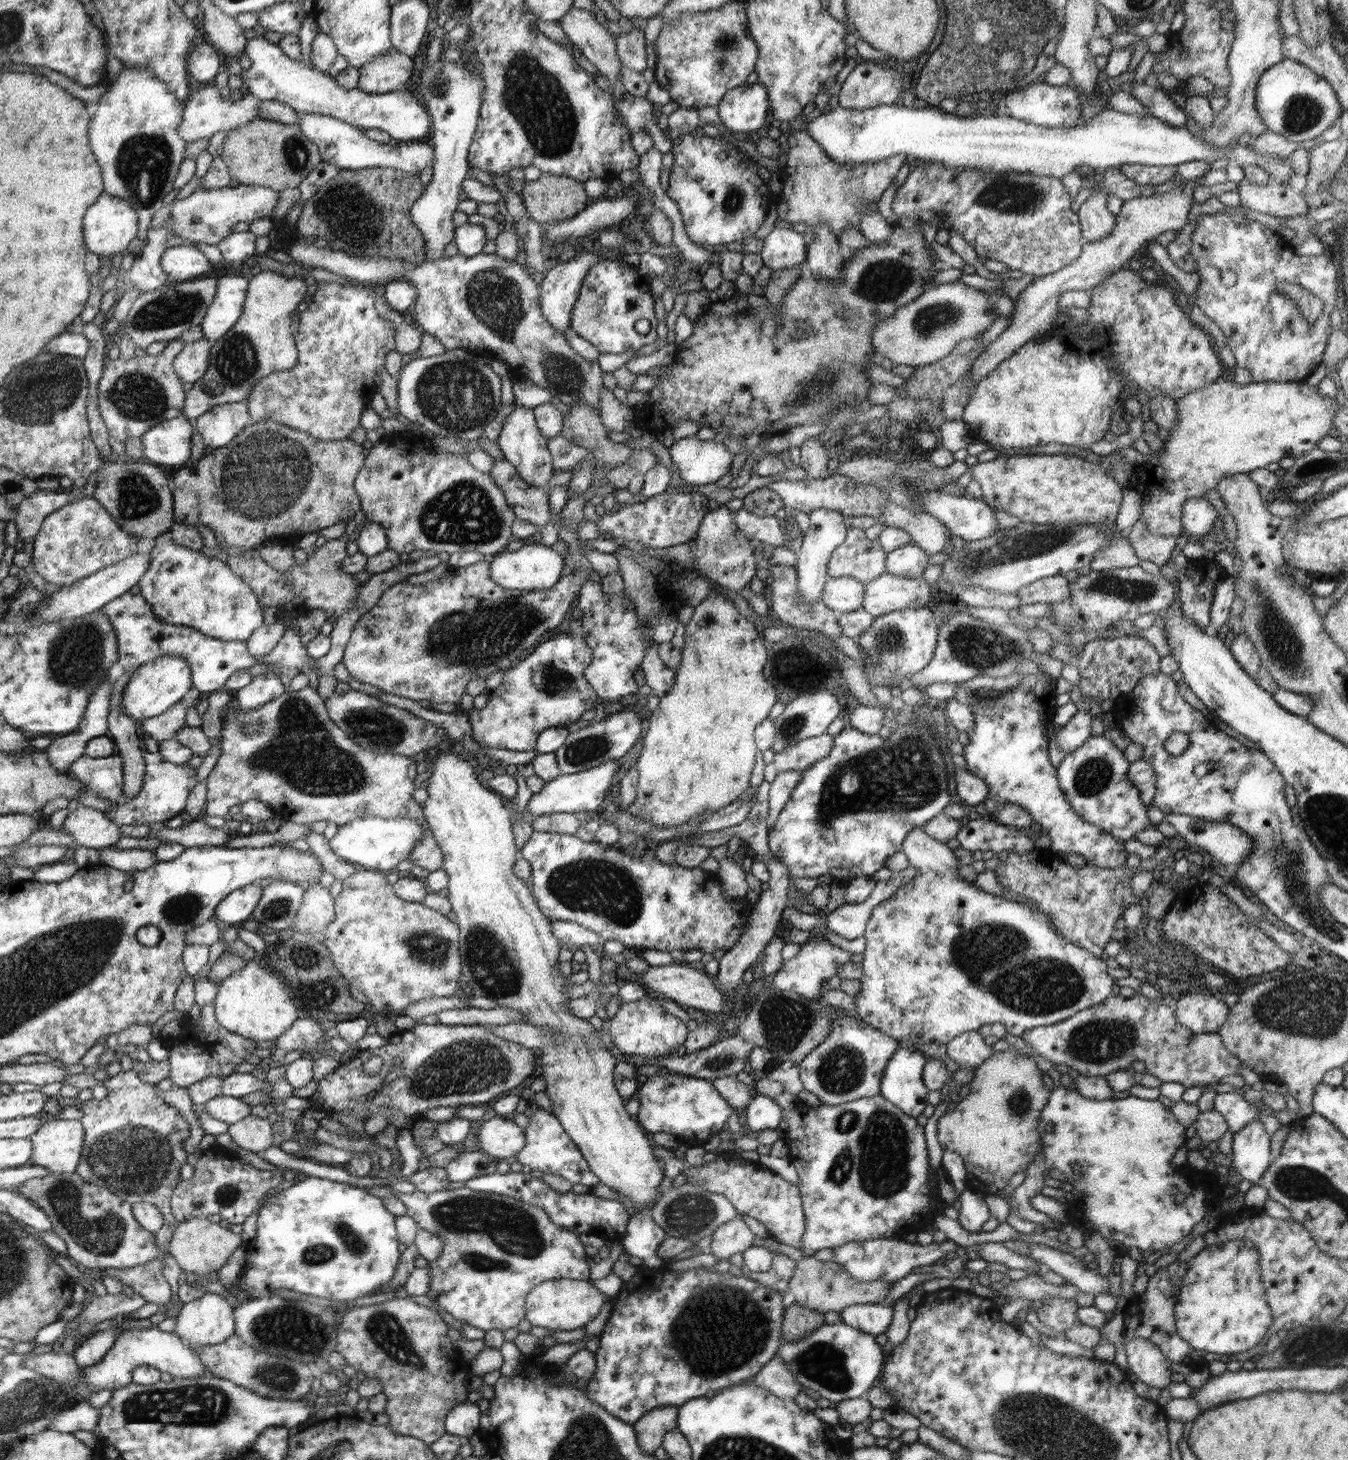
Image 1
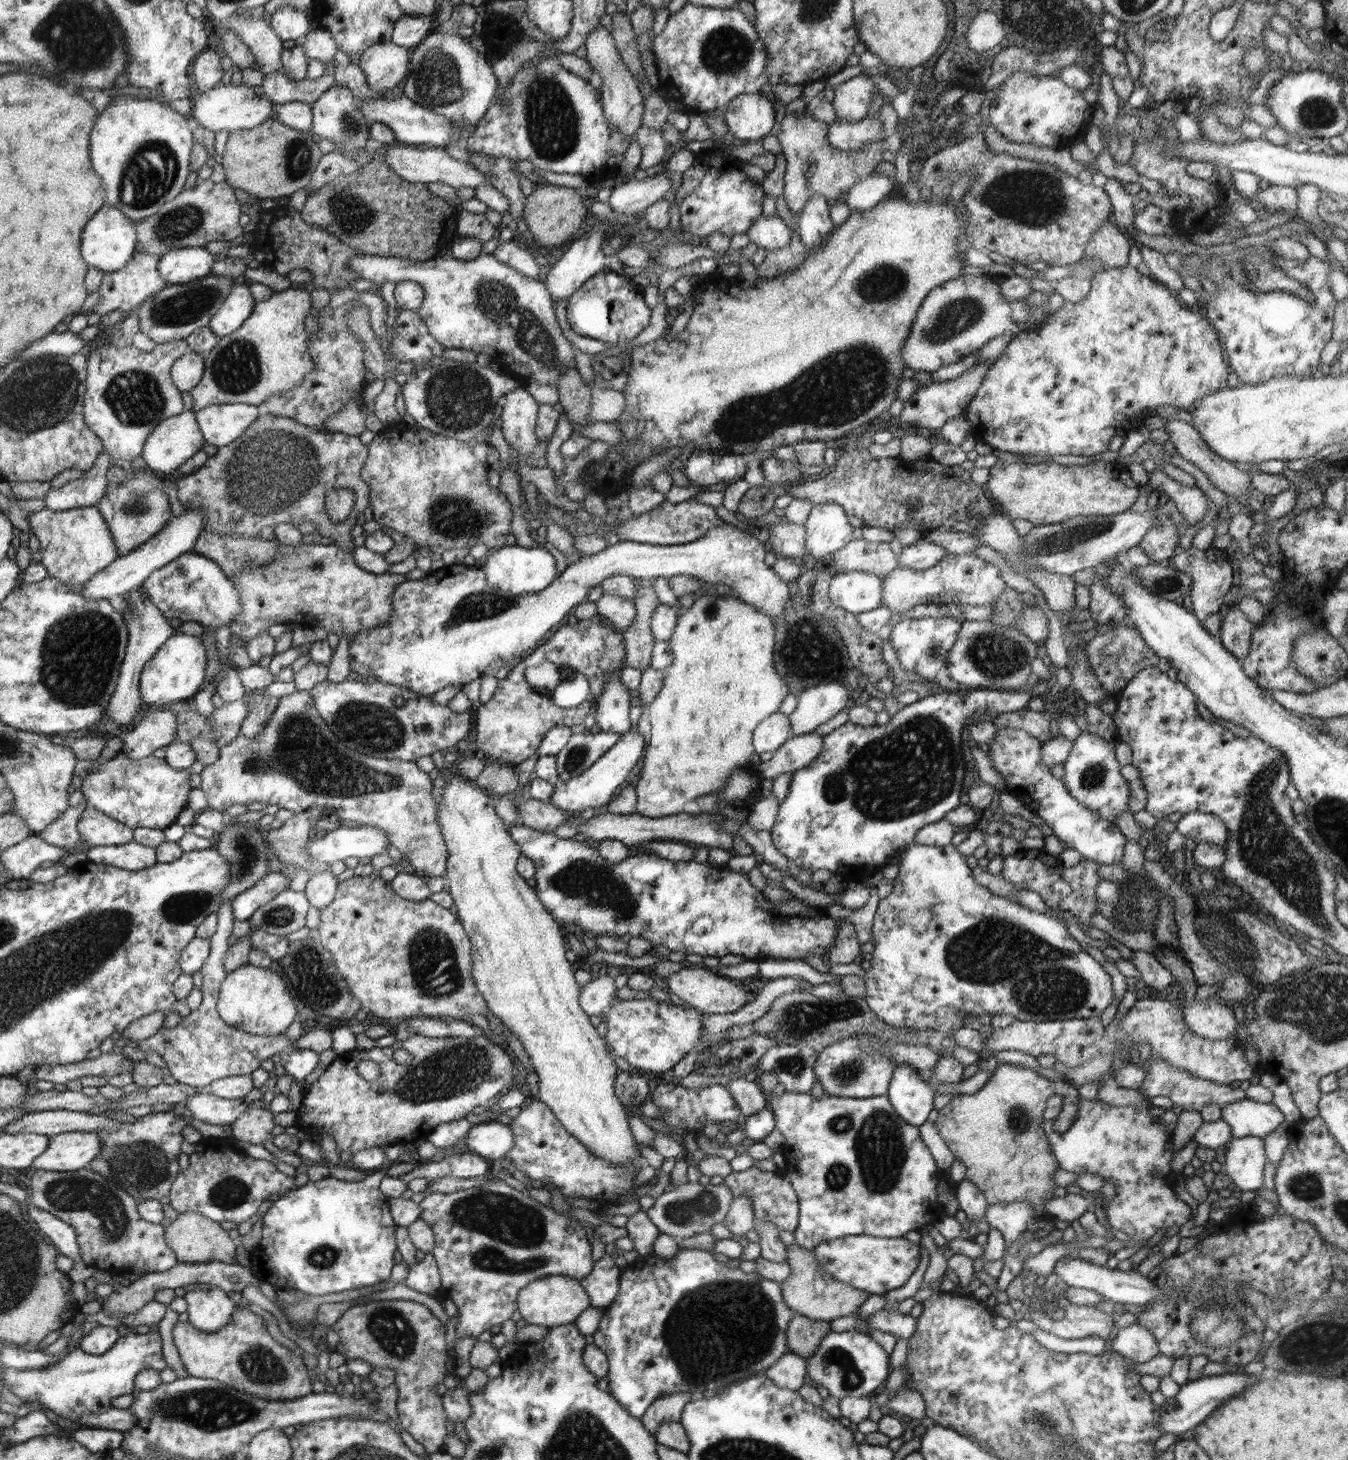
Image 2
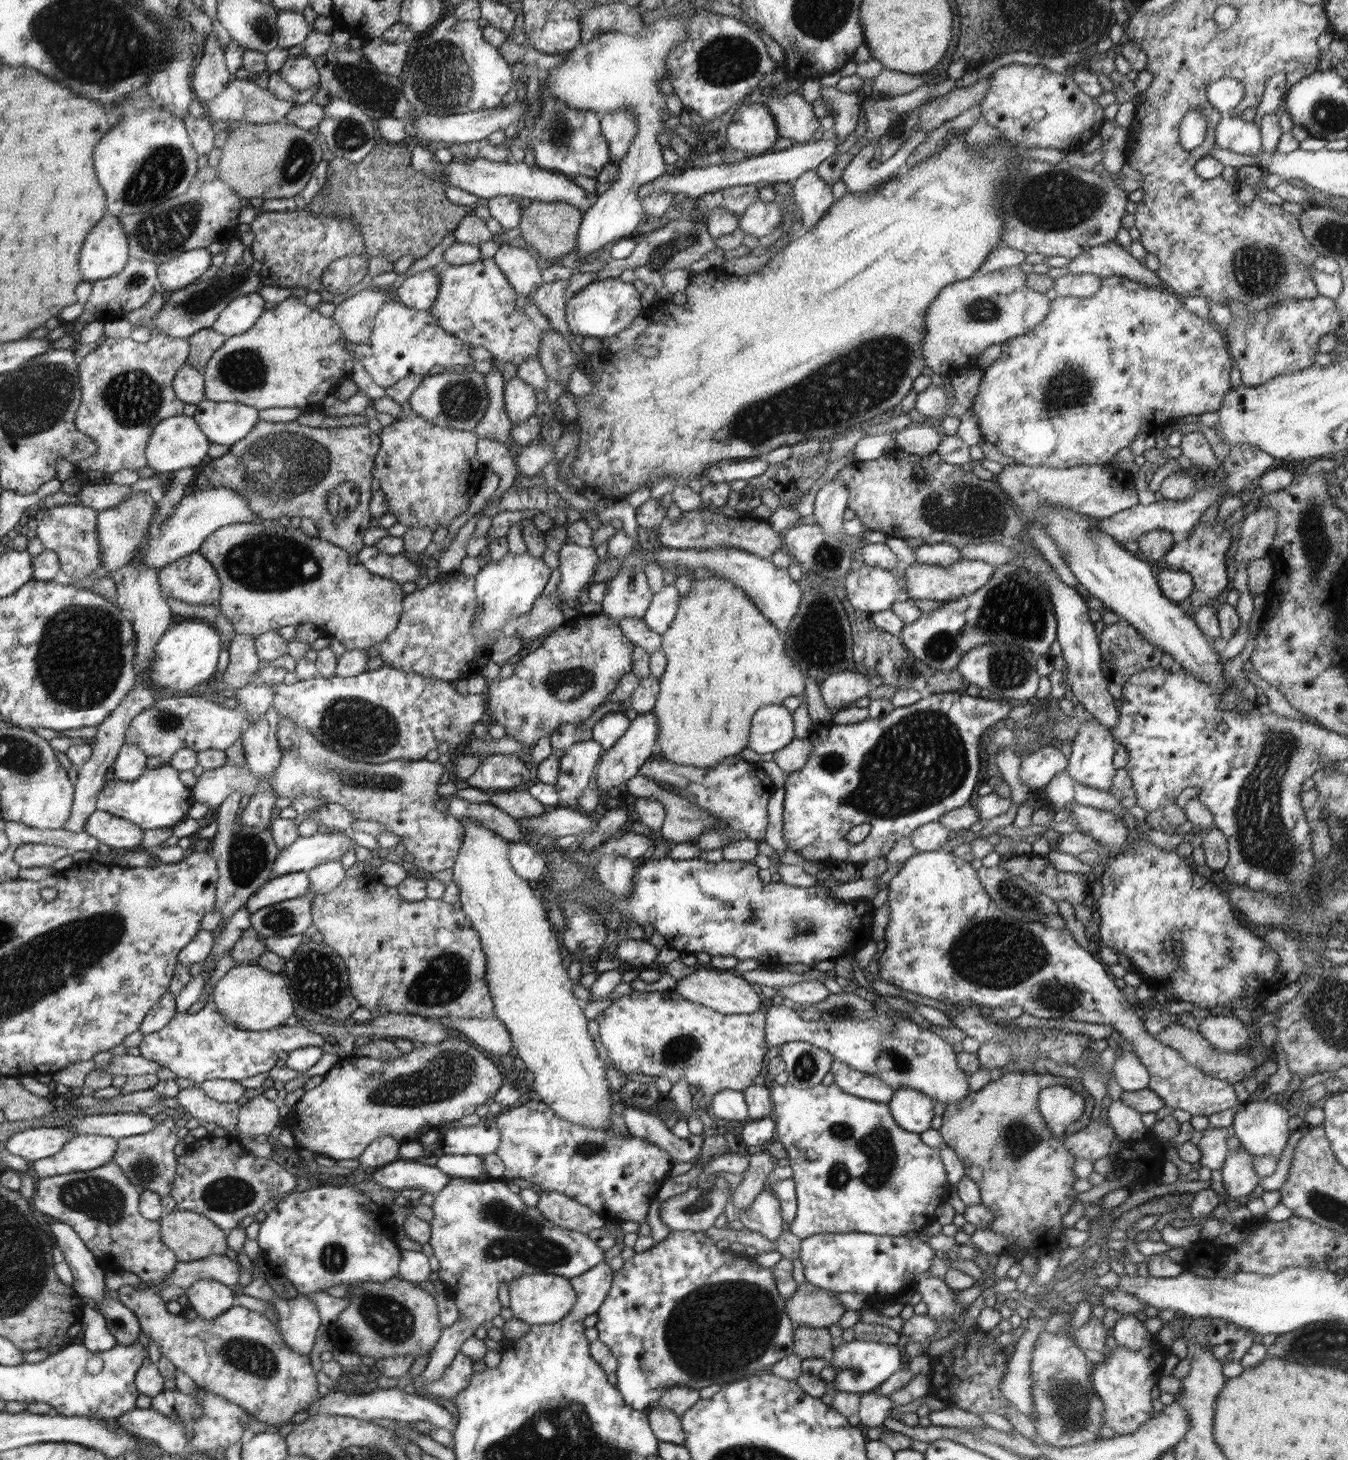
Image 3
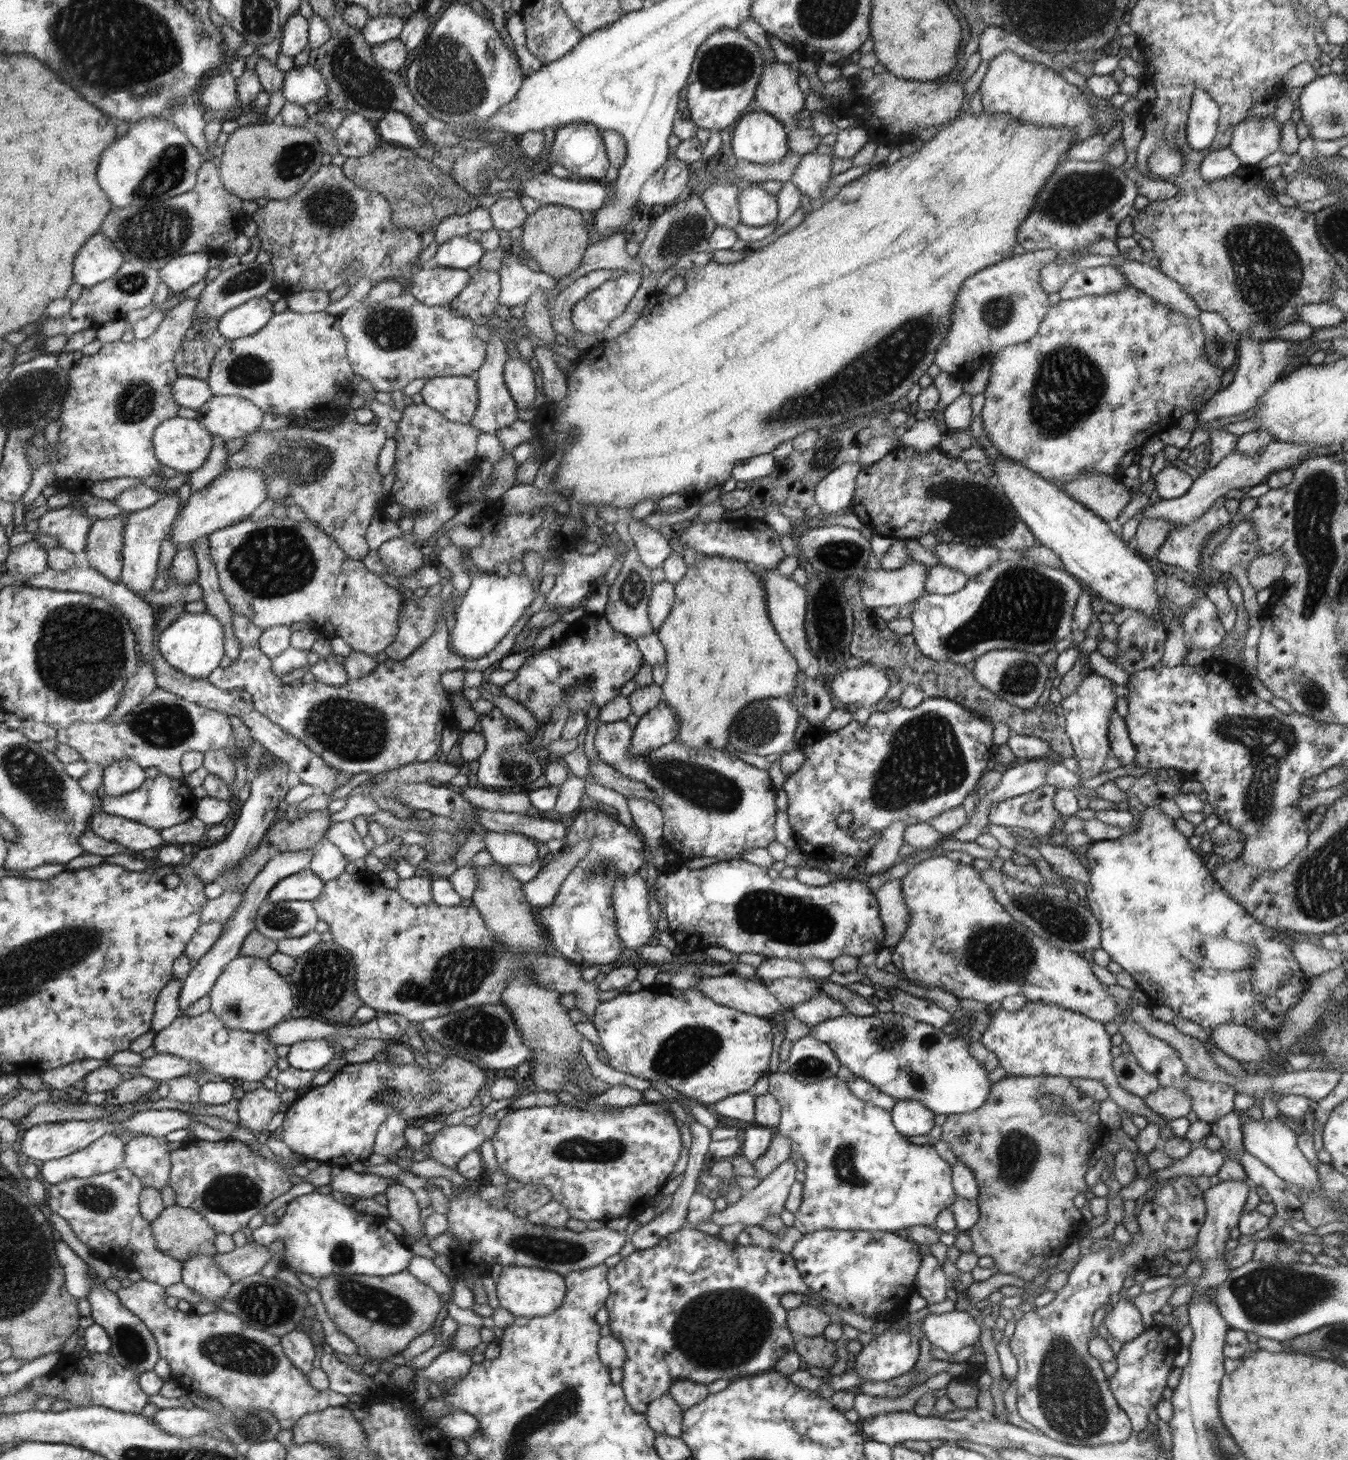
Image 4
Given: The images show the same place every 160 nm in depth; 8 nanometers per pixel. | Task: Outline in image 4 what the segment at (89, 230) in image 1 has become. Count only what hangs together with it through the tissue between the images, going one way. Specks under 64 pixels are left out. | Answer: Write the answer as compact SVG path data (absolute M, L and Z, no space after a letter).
M100 232L95 237L90 238L87 244L83 246L83 249L80 250L80 256L76 256L75 259L76 284L81 284L83 288L96 286L119 273L125 260L123 254L120 254L120 250L116 247L115 242L112 242L110 238L106 238Z

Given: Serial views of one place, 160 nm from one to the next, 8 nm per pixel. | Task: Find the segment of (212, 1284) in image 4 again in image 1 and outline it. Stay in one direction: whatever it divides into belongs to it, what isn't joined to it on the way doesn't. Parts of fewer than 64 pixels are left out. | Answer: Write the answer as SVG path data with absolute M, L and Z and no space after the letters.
M207 1293L182 1305L173 1332L191 1349L221 1344L235 1334L234 1314L226 1298Z

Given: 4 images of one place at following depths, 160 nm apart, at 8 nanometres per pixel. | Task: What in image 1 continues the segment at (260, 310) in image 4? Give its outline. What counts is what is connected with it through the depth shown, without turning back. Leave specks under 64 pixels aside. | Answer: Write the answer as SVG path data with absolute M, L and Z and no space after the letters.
M243 276L217 278L216 292L199 325L205 339L216 342L232 330L232 326L243 316L249 284L250 281Z

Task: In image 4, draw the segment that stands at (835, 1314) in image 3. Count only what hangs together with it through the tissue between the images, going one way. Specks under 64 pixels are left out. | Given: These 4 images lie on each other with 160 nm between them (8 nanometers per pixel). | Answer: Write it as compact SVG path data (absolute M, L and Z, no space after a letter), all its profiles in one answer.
M805 1302L798 1308L787 1311L787 1325L796 1337L817 1337L831 1324L830 1315L822 1307Z

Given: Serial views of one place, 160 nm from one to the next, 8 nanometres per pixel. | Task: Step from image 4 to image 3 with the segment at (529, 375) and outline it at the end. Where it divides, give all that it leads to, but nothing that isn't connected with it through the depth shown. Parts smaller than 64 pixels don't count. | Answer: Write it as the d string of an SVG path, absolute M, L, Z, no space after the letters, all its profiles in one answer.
M518 375L508 380L503 393L504 408L514 424L526 422L534 416L536 402L538 402L536 392L527 382L518 378Z

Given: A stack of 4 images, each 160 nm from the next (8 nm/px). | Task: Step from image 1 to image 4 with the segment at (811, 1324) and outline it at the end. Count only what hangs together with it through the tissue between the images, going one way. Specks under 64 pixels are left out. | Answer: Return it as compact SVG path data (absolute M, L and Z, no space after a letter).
M823 1334L817 1337L798 1337L795 1341L795 1351L804 1363L820 1368L831 1368L837 1360L834 1341L827 1340Z

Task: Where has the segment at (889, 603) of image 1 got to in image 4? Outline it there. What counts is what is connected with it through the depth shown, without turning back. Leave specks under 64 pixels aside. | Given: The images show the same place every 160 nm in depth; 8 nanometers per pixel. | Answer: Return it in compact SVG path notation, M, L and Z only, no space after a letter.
M936 565L927 570L925 592L928 594L954 594L962 590L970 579L971 577L958 570Z

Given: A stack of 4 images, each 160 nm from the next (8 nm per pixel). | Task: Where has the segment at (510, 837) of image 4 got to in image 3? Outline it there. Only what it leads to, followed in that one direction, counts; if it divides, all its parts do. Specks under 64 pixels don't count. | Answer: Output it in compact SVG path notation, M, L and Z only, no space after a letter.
M510 842L509 858L520 878L528 881L538 881L547 867L542 853L534 850L533 843Z

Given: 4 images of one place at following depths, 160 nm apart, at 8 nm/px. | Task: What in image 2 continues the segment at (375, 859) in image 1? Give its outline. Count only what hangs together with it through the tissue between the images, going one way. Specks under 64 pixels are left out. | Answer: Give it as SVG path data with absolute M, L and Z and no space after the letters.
M362 825L356 828L340 827L323 837L310 839L307 851L316 862L332 864L338 860L354 858L372 858L376 854L388 851L391 840L380 827Z

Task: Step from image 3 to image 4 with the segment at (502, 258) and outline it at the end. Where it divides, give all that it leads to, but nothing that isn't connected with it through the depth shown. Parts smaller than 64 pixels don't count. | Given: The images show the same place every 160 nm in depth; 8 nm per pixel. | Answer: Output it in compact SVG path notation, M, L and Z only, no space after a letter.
M507 253L504 260L502 260L502 266L498 274L502 278L501 296L499 297L499 304L507 305L513 311L519 311L525 302L530 298L530 295L537 290L544 292L550 291L558 296L559 292L556 292L555 288L558 286L557 280L554 277L548 276L544 272L534 272L526 266L526 262L520 260L520 256L516 254Z

